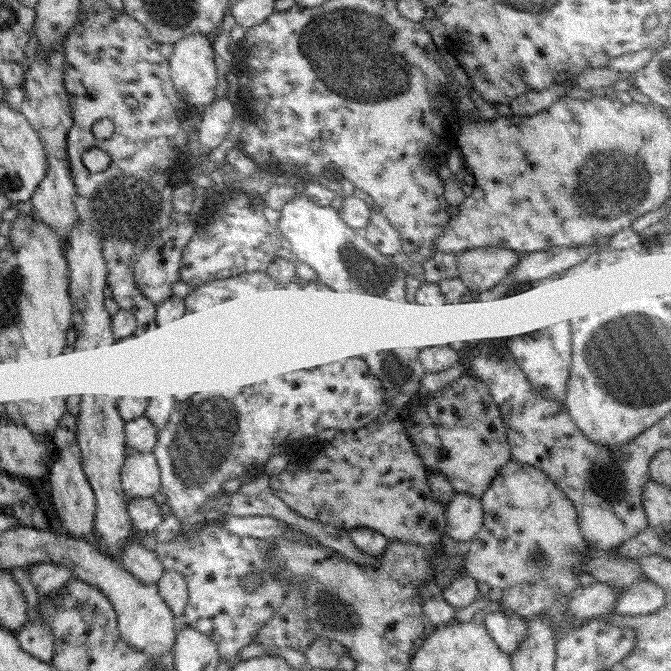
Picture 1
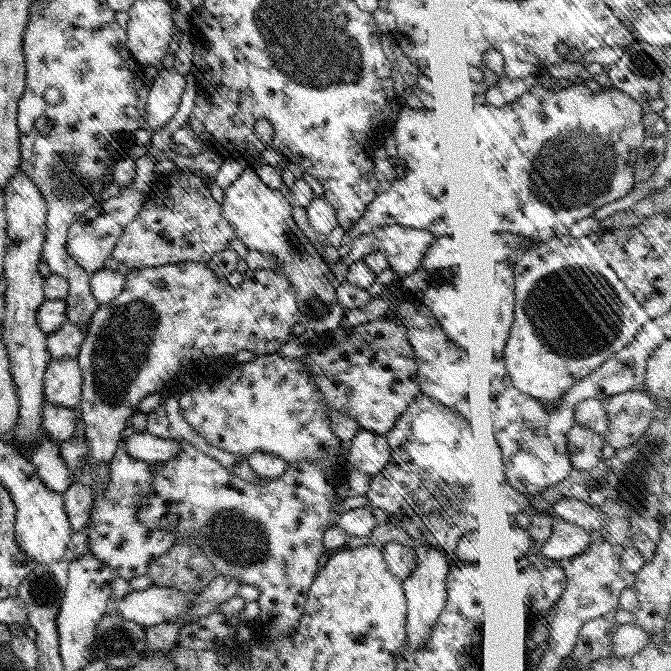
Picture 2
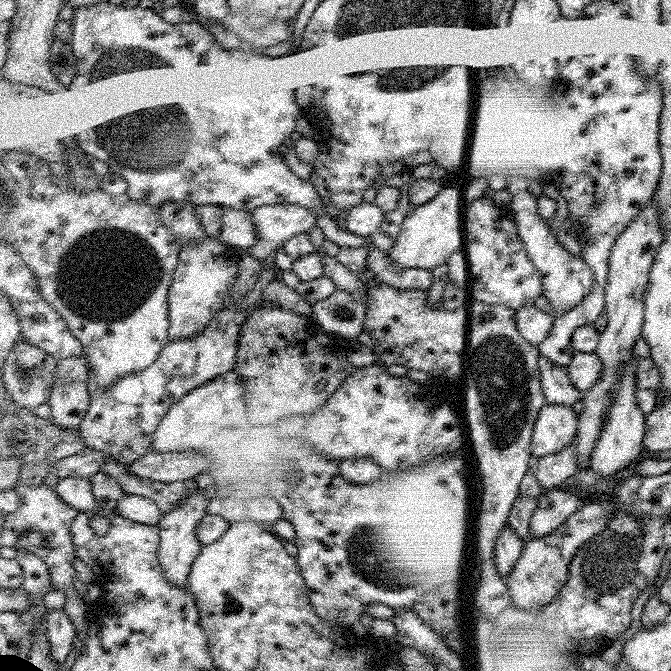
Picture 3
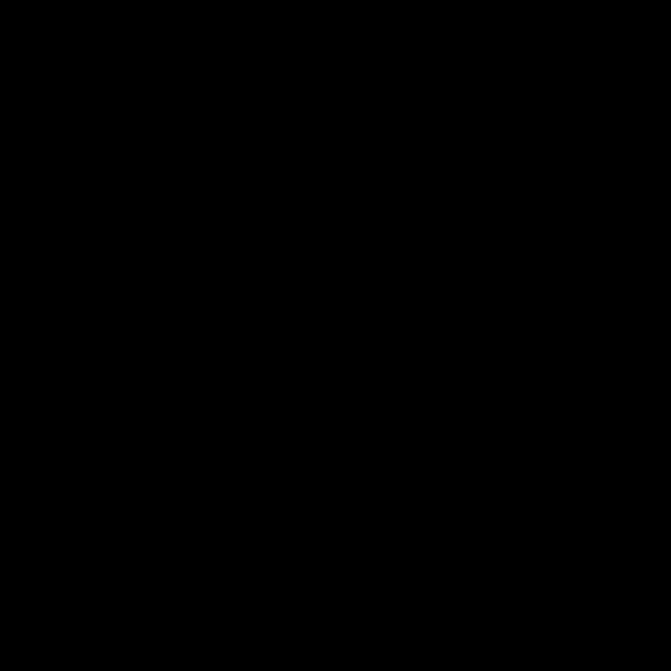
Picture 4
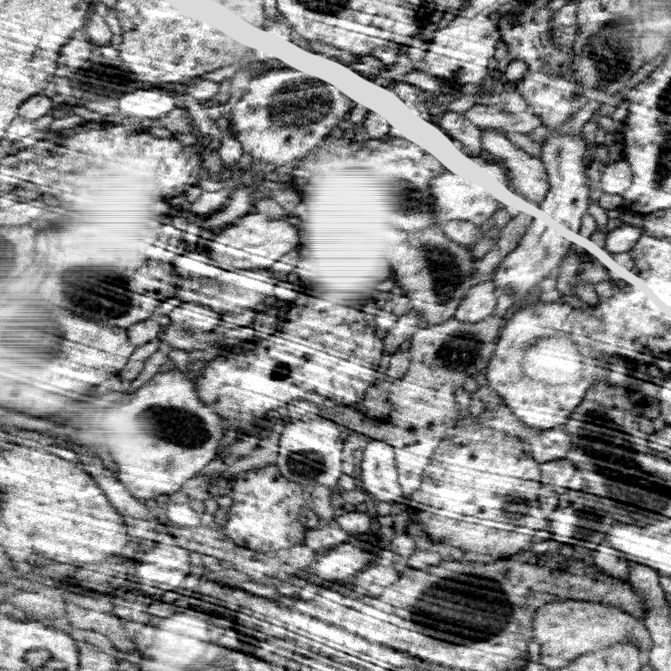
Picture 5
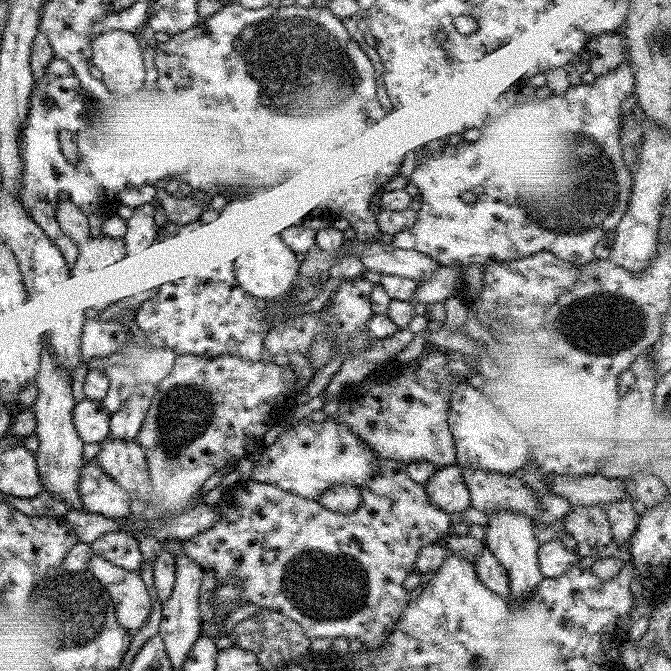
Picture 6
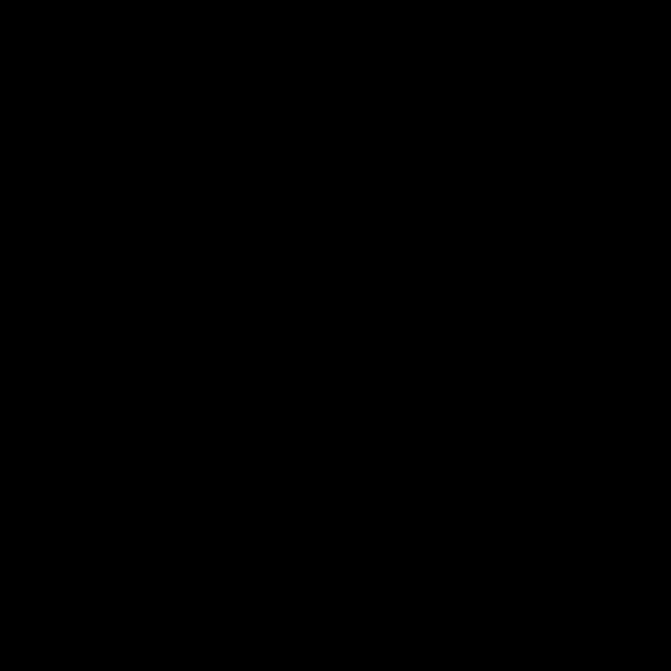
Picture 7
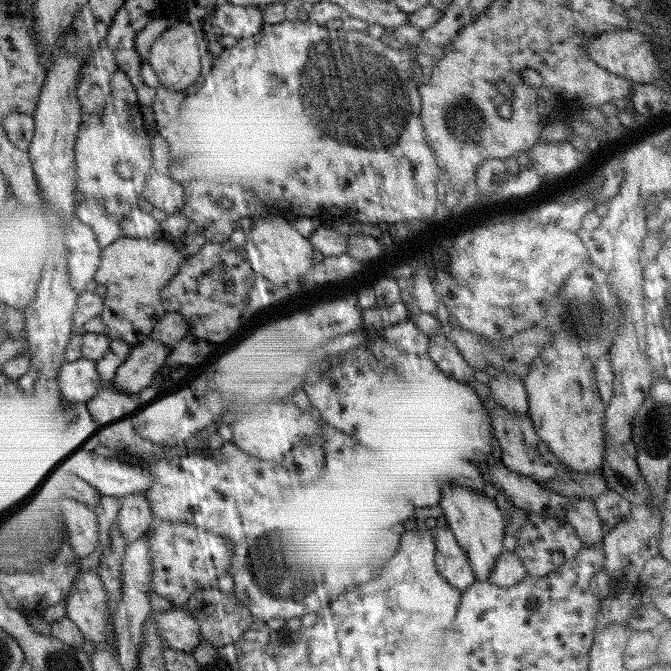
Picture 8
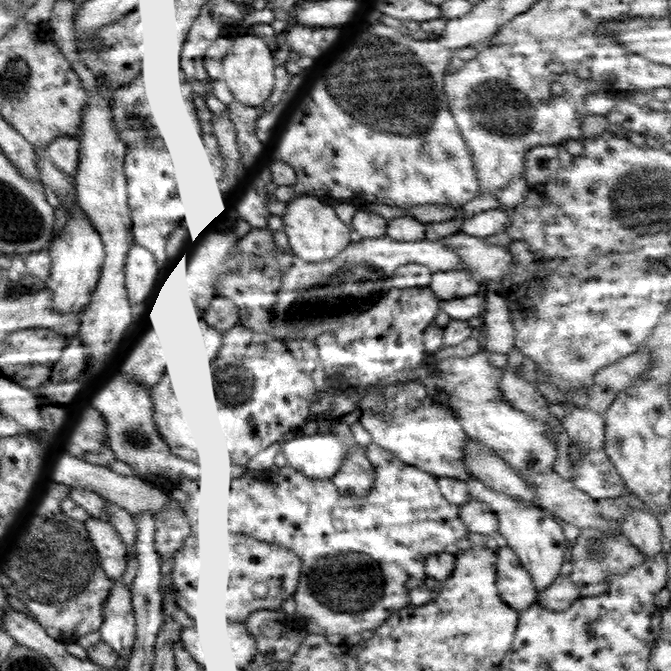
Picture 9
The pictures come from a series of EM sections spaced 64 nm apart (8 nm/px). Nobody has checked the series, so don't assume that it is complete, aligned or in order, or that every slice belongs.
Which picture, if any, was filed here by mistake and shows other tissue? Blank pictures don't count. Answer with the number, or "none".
5

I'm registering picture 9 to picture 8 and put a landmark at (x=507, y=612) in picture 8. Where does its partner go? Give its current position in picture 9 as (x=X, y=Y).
(x=565, y=633)

